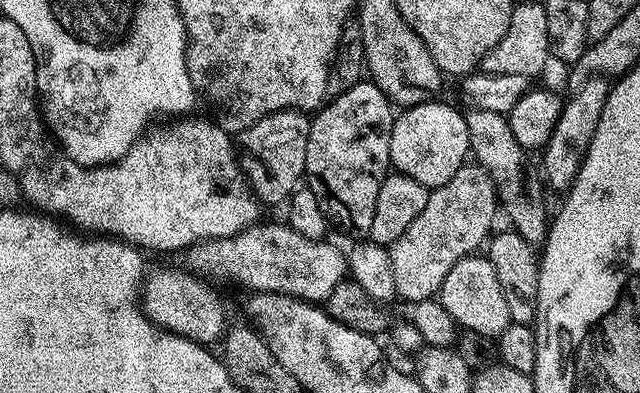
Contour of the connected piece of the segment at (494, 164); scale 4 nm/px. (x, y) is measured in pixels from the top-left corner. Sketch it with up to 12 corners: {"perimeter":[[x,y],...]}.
{"perimeter":[[472,108],[468,146],[511,231],[543,245],[550,212],[505,113]]}

